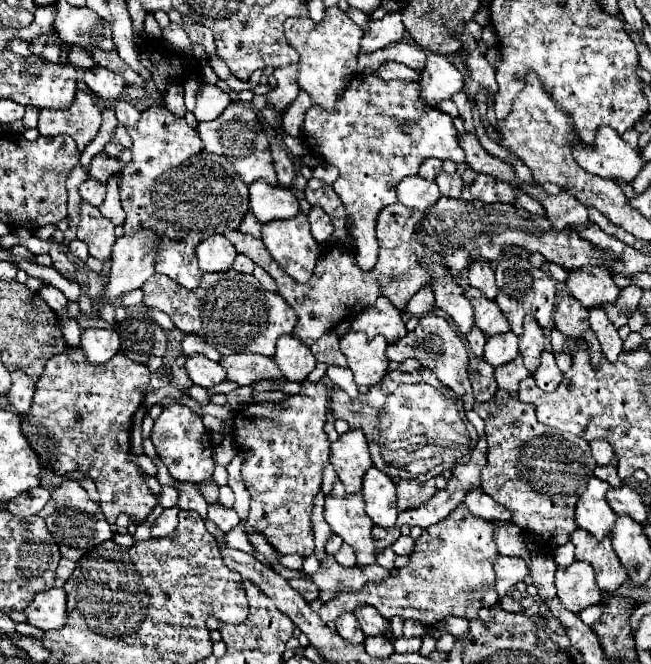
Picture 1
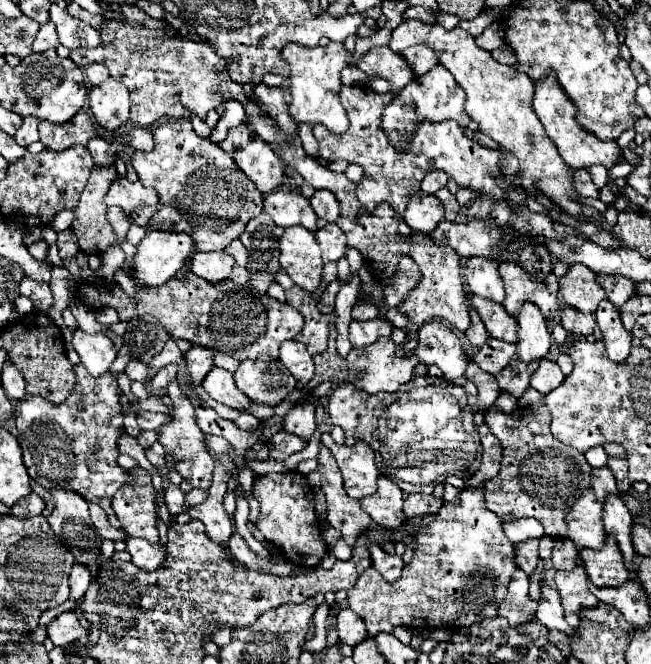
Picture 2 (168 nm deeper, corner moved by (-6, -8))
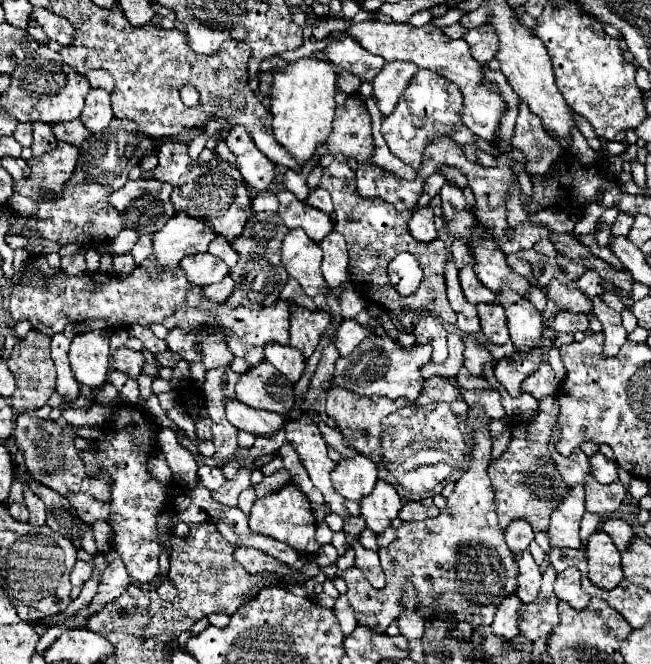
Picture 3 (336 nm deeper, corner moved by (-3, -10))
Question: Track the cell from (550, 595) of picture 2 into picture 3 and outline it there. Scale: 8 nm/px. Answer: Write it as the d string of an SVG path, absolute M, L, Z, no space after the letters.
M524 552L524 556L514 556L518 564L518 590L516 594L524 604L532 604L536 596L540 594L540 584L542 584L542 572L540 566L532 560L530 552Z

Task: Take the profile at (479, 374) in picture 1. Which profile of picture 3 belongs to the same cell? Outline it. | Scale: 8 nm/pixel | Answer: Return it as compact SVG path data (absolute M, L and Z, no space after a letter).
M464 366L460 368L460 372L458 372L458 382L462 384L462 388L466 388L466 390L488 390L490 388L490 384L488 384L488 380L484 378L484 376L472 376Z

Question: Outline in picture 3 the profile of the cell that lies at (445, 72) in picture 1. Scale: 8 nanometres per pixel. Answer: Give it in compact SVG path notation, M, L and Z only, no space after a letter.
M418 70L416 76L412 78L412 82L408 84L408 88L404 90L404 94L400 96L394 112L382 118L382 136L384 136L390 152L412 168L420 166L424 146L432 138L442 136L442 134L456 140L458 146L464 148L468 160L476 162L474 136L464 126L460 114L462 114L462 94L456 88L456 84L448 82L446 78L438 76L436 72Z

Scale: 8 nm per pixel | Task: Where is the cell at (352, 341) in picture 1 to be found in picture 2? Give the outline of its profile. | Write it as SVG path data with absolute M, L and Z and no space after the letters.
M379 338L371 346L351 350L345 358L347 368L349 368L349 382L355 384L357 388L365 390L367 394L377 394L377 392L397 392L401 384L409 382L413 378L413 370L419 364L415 356L397 356L397 344L391 338Z

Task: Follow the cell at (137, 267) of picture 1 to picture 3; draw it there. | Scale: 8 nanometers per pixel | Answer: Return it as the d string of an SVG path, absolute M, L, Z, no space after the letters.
M178 212L154 234L152 260L164 270L180 268L180 260L184 256L206 252L214 238L216 236L212 236L212 230L204 222L188 216L186 212Z

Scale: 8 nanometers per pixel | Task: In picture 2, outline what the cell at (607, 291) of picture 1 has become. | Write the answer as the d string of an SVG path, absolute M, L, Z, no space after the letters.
M583 264L567 268L565 276L559 278L559 292L567 306L581 312L595 312L599 302L605 300L605 292L597 284L595 274Z

